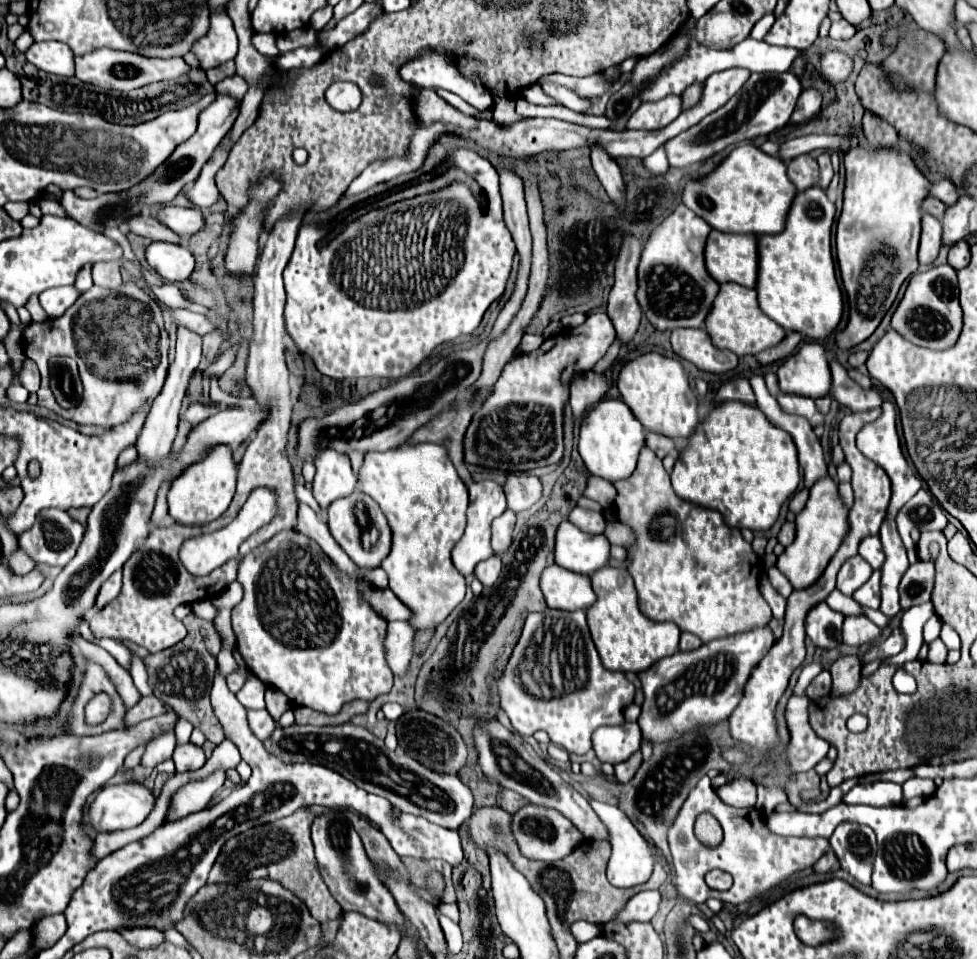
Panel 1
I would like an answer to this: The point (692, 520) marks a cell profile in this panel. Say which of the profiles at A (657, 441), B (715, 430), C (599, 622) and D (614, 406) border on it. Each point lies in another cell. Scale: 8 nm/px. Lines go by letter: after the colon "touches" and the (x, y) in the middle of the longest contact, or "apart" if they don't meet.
A: touches (653, 452)
B: touches (701, 506)
C: touches (641, 609)
D: touches (634, 468)

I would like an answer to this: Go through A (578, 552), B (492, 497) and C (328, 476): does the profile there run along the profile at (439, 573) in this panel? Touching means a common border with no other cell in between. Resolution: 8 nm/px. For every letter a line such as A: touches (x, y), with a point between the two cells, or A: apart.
A: apart
B: touches (462, 535)
C: touches (357, 479)

